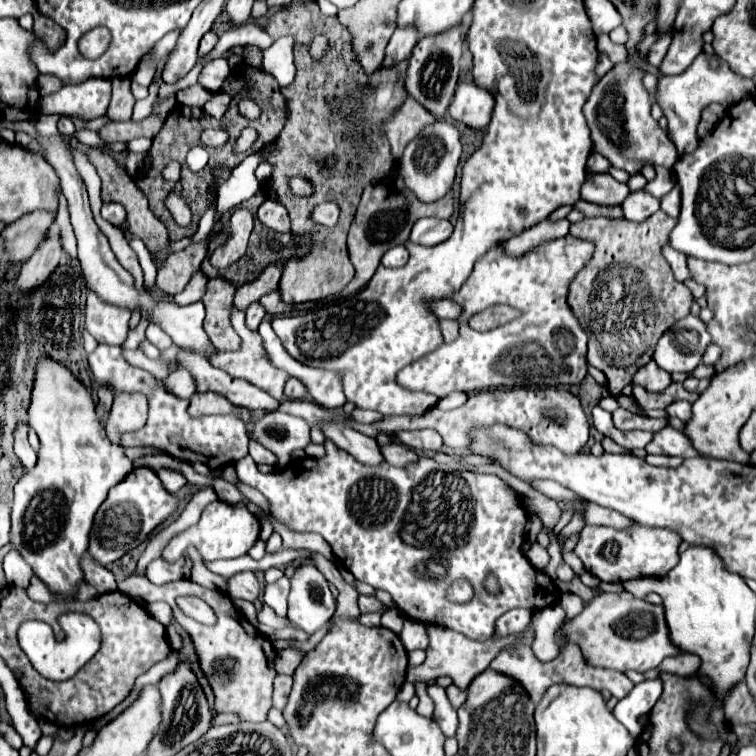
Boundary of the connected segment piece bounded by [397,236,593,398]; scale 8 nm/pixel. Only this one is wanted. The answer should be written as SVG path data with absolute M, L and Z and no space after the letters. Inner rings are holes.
M563 236L541 244L523 258L511 258L501 246L493 246L477 260L475 270L453 296L453 300L463 306L459 338L451 344L441 344L435 352L405 366L397 374L397 382L403 388L431 392L437 398L453 390L479 392L513 386L579 384L587 374L587 334L573 316L567 294L571 280L591 256L593 242L575 236ZM495 304L523 310L521 320L507 322L489 332L475 332L469 326L469 318L477 314L479 308Z

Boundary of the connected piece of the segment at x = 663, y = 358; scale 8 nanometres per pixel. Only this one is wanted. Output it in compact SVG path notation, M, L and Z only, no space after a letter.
M689 314L683 320L677 320L677 324L661 336L653 360L669 374L691 372L699 366L709 344L711 336L705 324L697 316Z

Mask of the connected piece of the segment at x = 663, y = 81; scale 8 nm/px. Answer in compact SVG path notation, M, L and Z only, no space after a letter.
M701 52L679 77L659 78L655 102L661 106L665 118L669 120L669 132L673 136L673 144L699 144L697 124L699 124L699 114L705 106L709 106L711 102L731 106L753 94L755 94L755 84L751 80L735 74L719 56Z

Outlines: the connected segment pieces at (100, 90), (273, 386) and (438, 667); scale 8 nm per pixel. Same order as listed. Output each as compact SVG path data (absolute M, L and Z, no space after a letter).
M90 78L81 86L63 86L59 92L41 98L39 110L41 114L65 114L93 120L107 112L111 96L111 79Z
M233 310L231 314L231 324L233 328L239 332L241 336L241 348L237 352L215 352L215 356L209 358L209 362L215 366L215 368L221 368L225 370L227 374L231 374L233 378L243 378L251 384L255 384L257 388L269 392L273 398L281 400L283 398L283 386L285 386L285 380L287 380L287 374L283 370L277 370L273 364L269 364L269 360L265 358L265 352L263 352L263 346L261 346L261 336L257 336L257 332L251 332L247 326L245 326L245 312L241 310Z
M429 626L429 650L425 650L427 658L421 666L417 668L409 668L407 670L407 682L435 682L439 676L451 676L453 684L457 684L457 688L467 690L467 686L471 684L471 680L481 674L489 662L507 646L511 646L519 636L511 636L511 638L503 638L503 640L495 640L489 638L487 642L475 642L469 640L467 636L461 636L459 632L453 632L449 628L441 628L441 626Z

